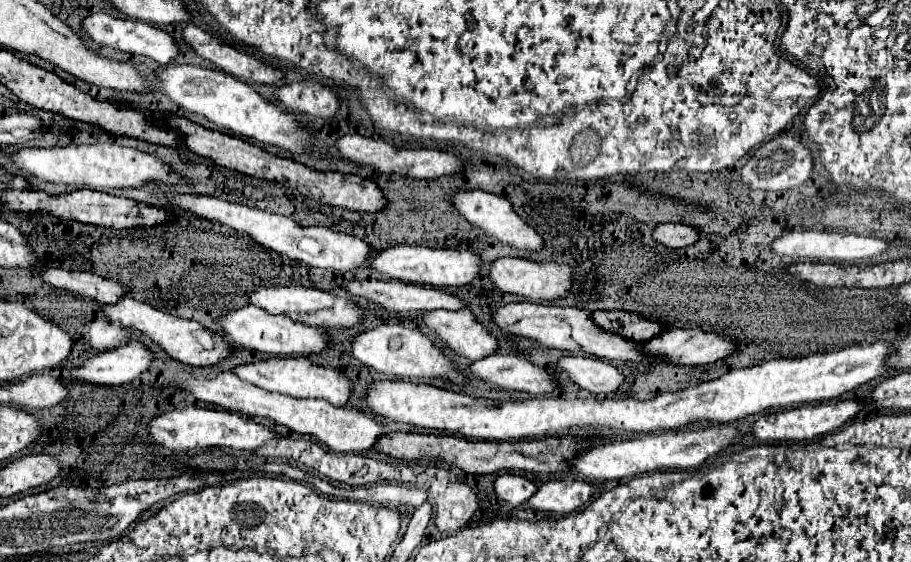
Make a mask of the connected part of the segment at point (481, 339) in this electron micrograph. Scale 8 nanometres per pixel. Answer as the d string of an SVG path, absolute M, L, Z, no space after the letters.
M467 308L457 312L421 312L421 324L433 330L437 338L457 356L479 360L489 354L495 354L497 350L497 340L491 334L487 334L487 330L475 320L475 316Z

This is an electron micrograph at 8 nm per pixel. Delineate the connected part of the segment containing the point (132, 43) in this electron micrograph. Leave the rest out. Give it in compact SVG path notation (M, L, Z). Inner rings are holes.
M91 14L87 18L81 20L81 28L83 32L99 46L111 46L123 52L131 52L131 54L143 54L153 58L159 64L167 64L177 56L177 48L173 38L163 32L157 26L151 26L147 22L139 22L139 20L125 20L125 18L113 18L109 14Z

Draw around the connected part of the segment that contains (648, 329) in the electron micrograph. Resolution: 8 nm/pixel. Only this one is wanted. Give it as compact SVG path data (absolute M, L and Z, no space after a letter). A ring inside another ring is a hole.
M591 312L591 316L593 322L597 322L597 326L601 326L603 330L609 330L623 338L631 338L635 342L649 340L665 330L661 324L645 320L631 312Z

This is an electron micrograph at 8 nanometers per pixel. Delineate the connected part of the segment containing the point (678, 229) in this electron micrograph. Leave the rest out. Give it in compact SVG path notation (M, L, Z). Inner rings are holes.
M657 224L653 238L667 248L683 248L697 240L697 230L683 224Z

